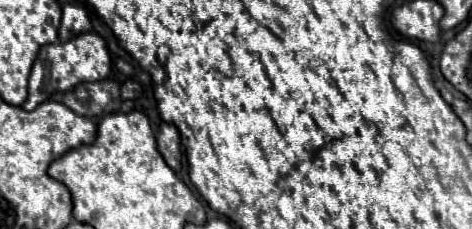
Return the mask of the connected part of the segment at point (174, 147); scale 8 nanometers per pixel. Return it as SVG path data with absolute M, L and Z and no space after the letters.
M163 123L157 133L157 145L165 163L177 173L181 169L181 141L177 127Z

